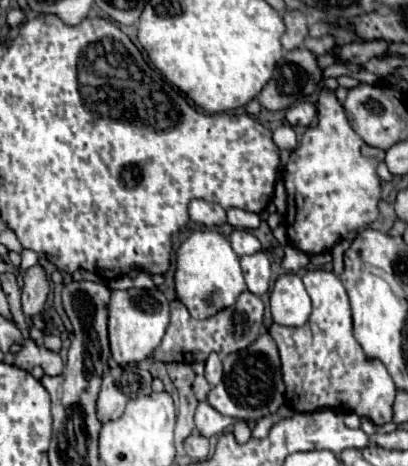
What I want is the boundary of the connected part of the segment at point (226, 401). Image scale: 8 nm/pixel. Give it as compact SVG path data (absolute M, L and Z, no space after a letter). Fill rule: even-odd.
M265 332L245 350L227 354L223 358L223 380L215 388L211 388L211 392L207 394L207 402L223 416L231 416L237 420L259 420L261 416L275 412L283 404L283 396L285 382L281 374L279 352L271 334Z

